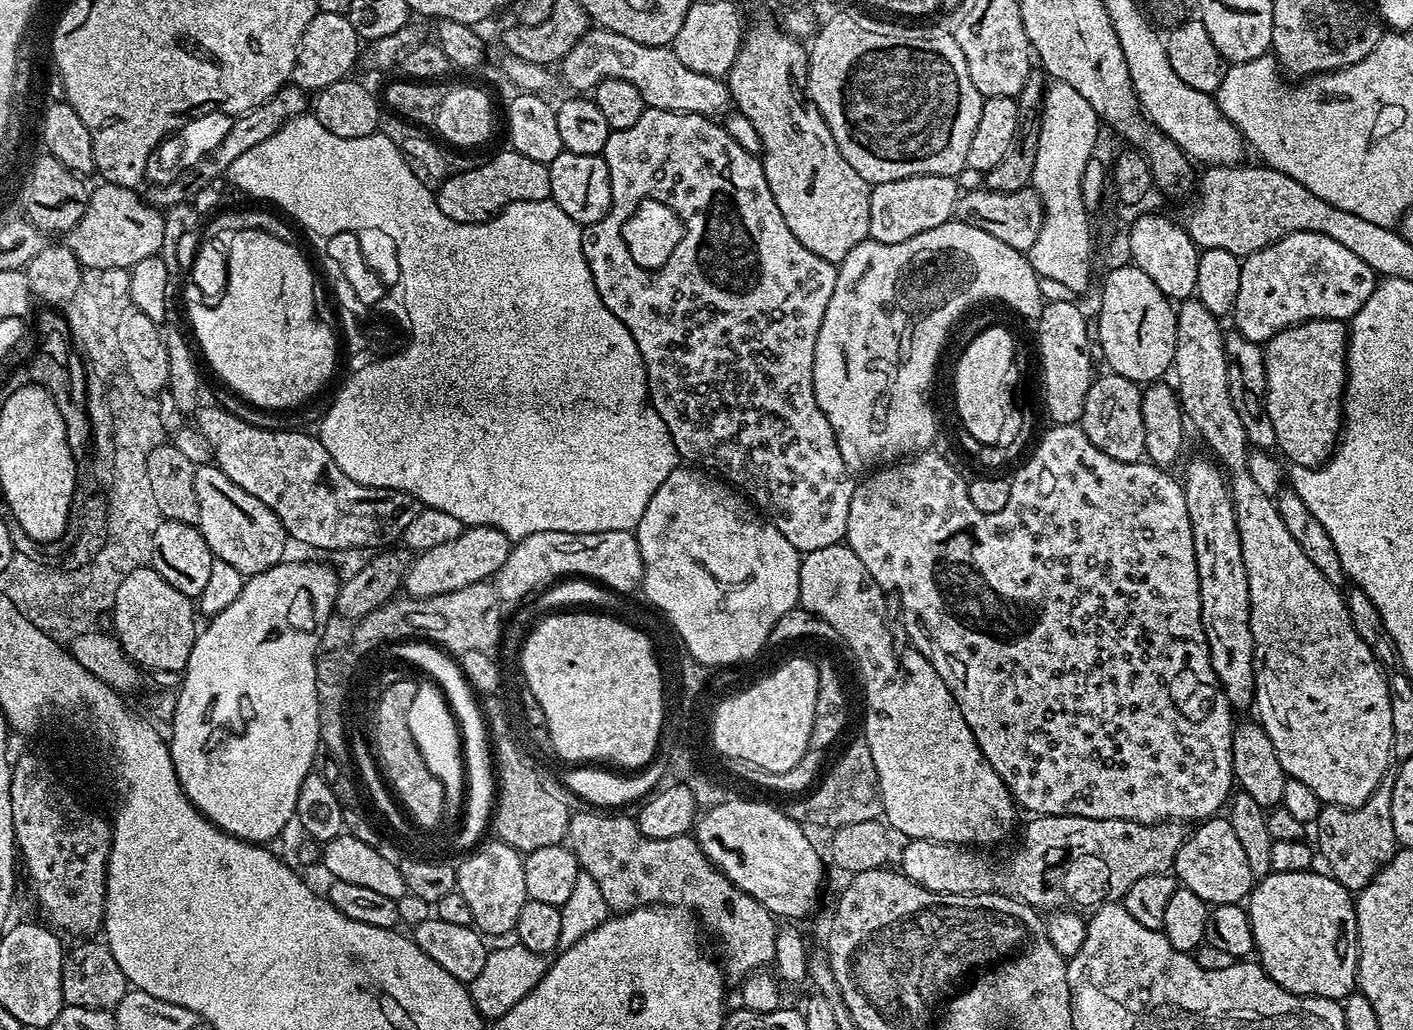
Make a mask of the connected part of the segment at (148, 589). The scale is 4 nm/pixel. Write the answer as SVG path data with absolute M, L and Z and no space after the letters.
M150 566L127 572L110 611L114 635L133 664L152 672L183 673L198 635L194 604Z

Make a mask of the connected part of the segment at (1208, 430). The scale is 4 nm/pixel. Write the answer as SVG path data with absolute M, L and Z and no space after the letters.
M1189 298L1176 308L1176 349L1174 350L1174 376L1176 372L1175 387L1178 389L1180 405L1187 423L1196 427L1198 435L1204 439L1204 444L1213 452L1211 455L1219 460L1223 469L1230 477L1230 491L1232 493L1232 505L1236 507L1236 521L1238 522L1238 534L1242 542L1242 562L1246 566L1246 578L1248 579L1248 593L1250 594L1250 634L1254 634L1254 674L1256 675L1256 699L1254 701L1254 712L1258 717L1258 723L1266 730L1270 742L1274 742L1274 754L1278 754L1278 762L1282 762L1282 770L1289 780L1303 782L1318 794L1321 805L1337 804L1343 808L1357 808L1374 794L1378 782L1390 770L1388 763L1393 763L1394 753L1392 750L1392 715L1390 714L1390 690L1388 689L1388 676L1380 669L1380 664L1376 661L1376 656L1372 653L1372 648L1360 637L1361 629L1350 618L1348 605L1341 589L1337 585L1331 584L1302 554L1302 546L1286 530L1286 522L1282 522L1282 514L1278 514L1276 501L1269 493L1260 489L1258 483L1254 482L1252 471L1249 468L1250 445L1246 438L1246 430L1242 430L1242 421L1238 419L1238 414L1234 411L1234 402L1230 402L1230 390L1226 382L1226 354L1224 353L1225 329L1220 329L1221 321L1202 302L1195 298Z

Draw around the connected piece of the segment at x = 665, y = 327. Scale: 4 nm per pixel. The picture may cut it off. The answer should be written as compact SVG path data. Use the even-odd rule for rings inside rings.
M645 107L642 118L638 118L634 126L609 131L602 155L610 170L612 205L606 219L589 224L583 229L582 254L586 254L594 286L602 302L606 302L606 310L610 310L610 314L614 314L614 318L618 318L618 322L622 322L622 326L630 330L630 338L638 342L638 350L642 354L642 362L648 375L648 396L654 410L658 410L662 422L666 422L670 438L674 438L677 457L723 477L767 517L782 534L782 538L786 538L786 542L790 542L790 546L794 546L797 552L803 554L822 550L826 546L841 543L847 537L850 498L854 487L853 473L846 466L846 462L842 462L834 430L826 414L822 414L814 394L814 346L818 342L822 318L826 318L826 306L830 306L830 294L834 294L837 265L818 258L818 254L806 250L806 246L802 246L802 242L798 242L798 238L790 234L790 226L786 226L782 210L778 210L778 202L774 202L774 194L770 194L761 157L747 153L727 133L723 123L715 124L716 122L707 116L689 112ZM638 202L654 202L664 206L680 226L680 238L676 240L670 256L654 266L640 264L638 260L630 260L622 254L610 254L610 246L618 250L618 236L614 232L618 232L622 228L622 222L626 222L626 210L630 210L630 206L636 206Z

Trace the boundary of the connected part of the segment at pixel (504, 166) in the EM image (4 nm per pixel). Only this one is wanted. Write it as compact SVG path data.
M505 150L490 157L485 164L483 161L474 170L459 172L439 181L435 194L438 206L446 218L454 218L454 222L463 224L481 224L514 202L547 200L552 191L547 164L534 162L534 158L526 158L526 154Z

